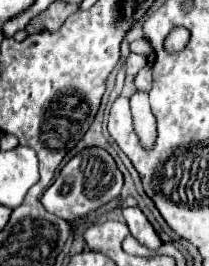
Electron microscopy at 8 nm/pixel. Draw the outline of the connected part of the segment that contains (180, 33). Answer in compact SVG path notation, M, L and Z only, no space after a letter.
M175 28L169 34L169 40L165 40L165 48L169 48L169 52L179 52L189 40L189 32L185 28Z

